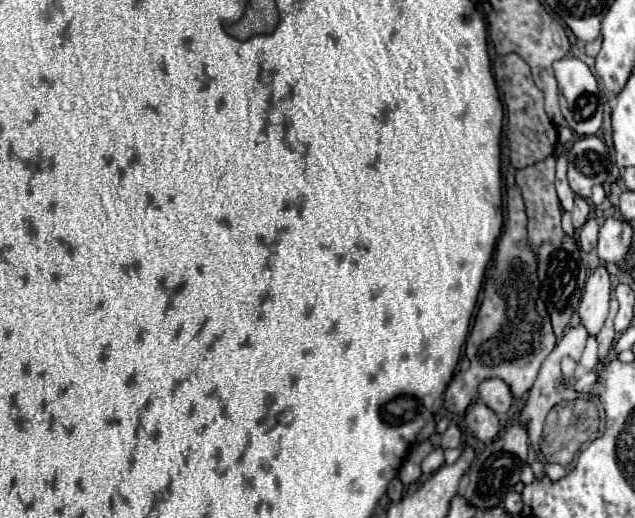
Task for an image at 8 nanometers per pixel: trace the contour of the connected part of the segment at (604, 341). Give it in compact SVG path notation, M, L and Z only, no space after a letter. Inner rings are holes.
M613 297L613 299L611 299L609 315L607 315L607 319L605 319L605 325L603 325L603 329L599 331L599 335L597 335L597 343L599 343L599 357L601 357L601 359L605 359L607 351L613 347L613 339L615 339L613 319L615 319L615 315L617 315L617 309L619 309L619 303L617 303L617 299Z

